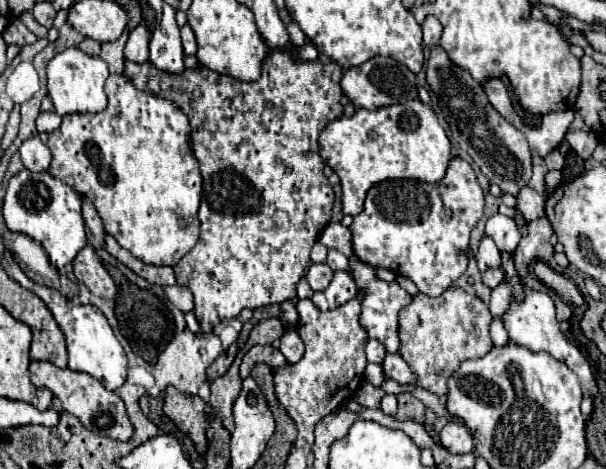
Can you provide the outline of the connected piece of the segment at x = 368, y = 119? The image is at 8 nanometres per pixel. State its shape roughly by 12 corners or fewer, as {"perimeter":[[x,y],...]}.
{"perimeter":[[357,109],[321,157],[359,215],[385,179],[437,183],[451,143],[433,109]]}

